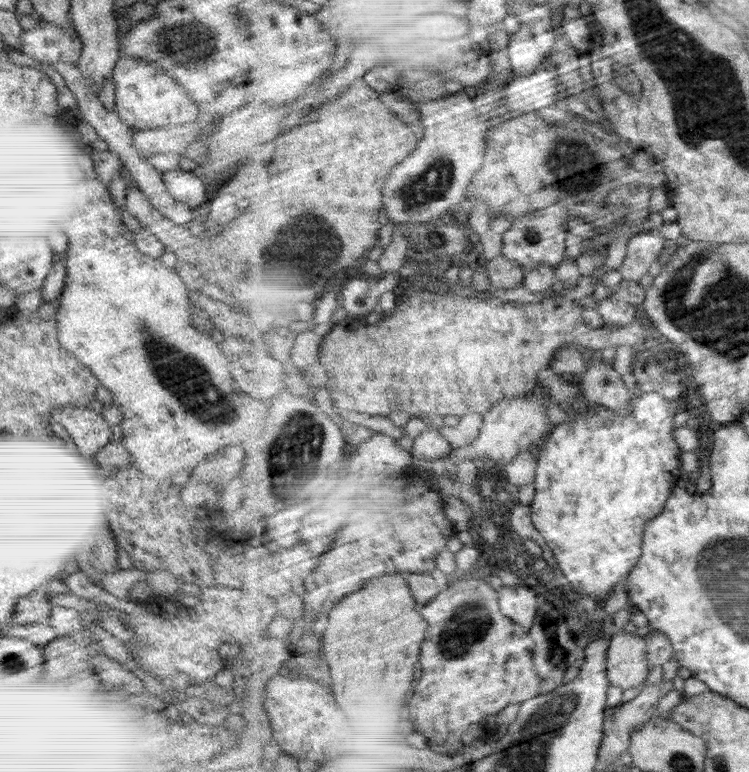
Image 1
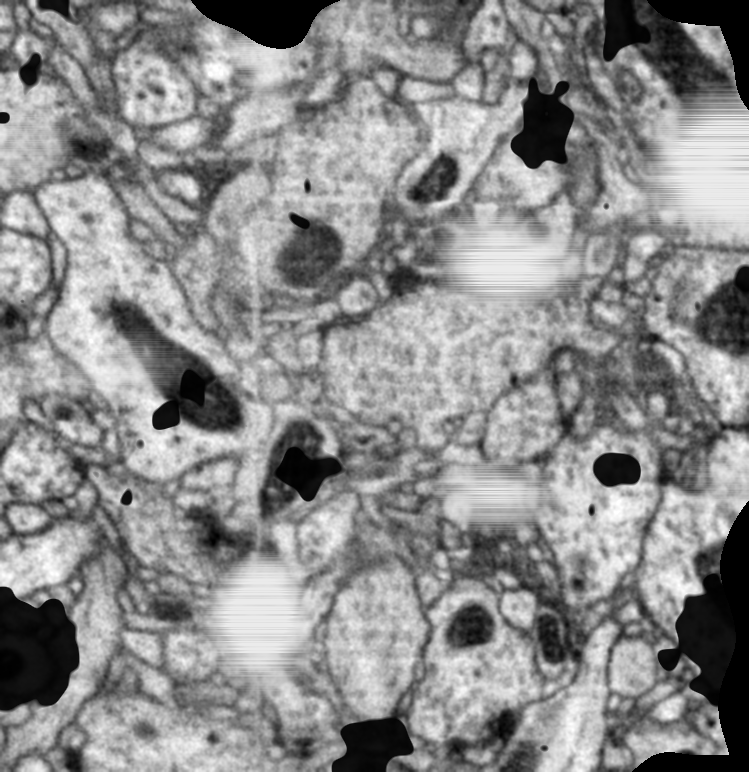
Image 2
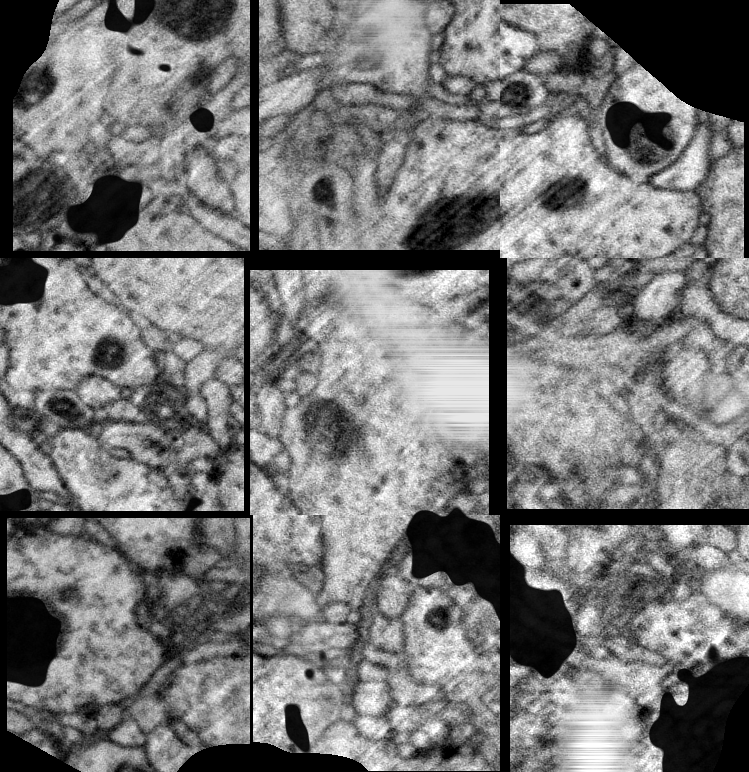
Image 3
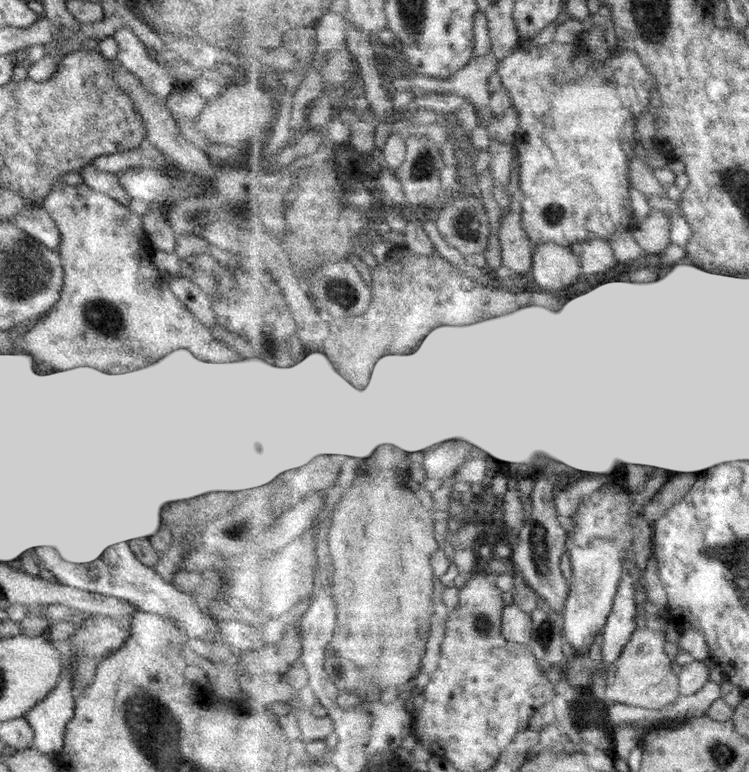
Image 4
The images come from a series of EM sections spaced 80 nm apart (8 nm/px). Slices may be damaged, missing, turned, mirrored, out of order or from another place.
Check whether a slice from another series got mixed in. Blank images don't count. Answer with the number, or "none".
none

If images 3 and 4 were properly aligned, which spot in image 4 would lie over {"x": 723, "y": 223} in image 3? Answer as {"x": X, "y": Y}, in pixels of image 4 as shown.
{"x": 54, "y": 162}

